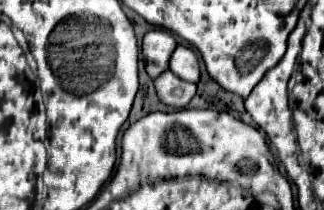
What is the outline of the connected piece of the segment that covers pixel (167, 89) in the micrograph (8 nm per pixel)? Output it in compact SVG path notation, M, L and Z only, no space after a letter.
M172 71L162 73L154 83L156 83L158 99L168 107L184 109L192 101L192 97L196 95L196 85L182 81Z

